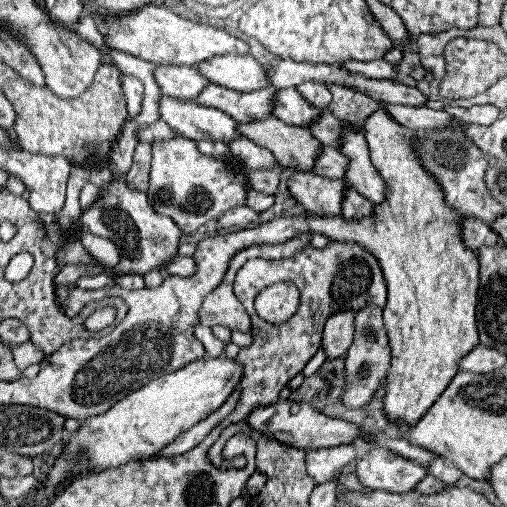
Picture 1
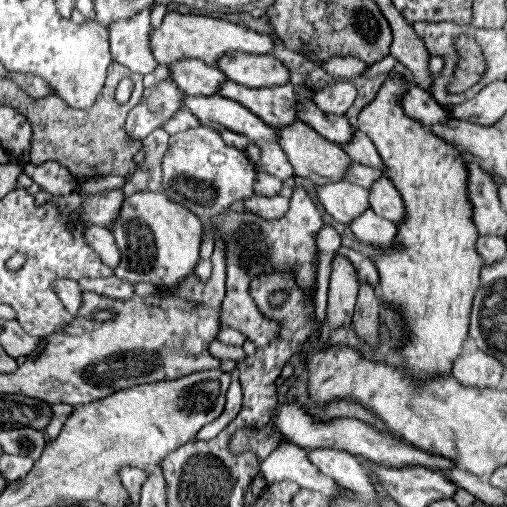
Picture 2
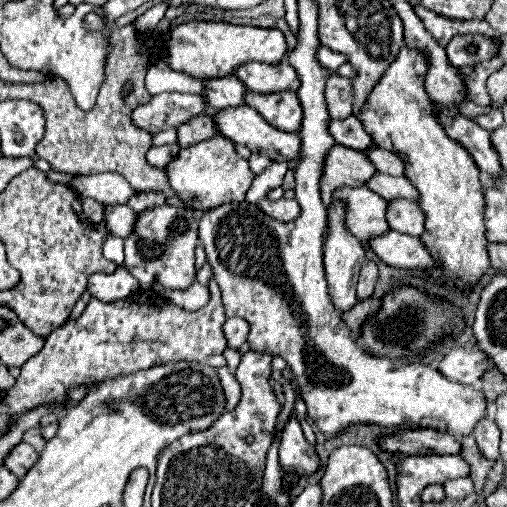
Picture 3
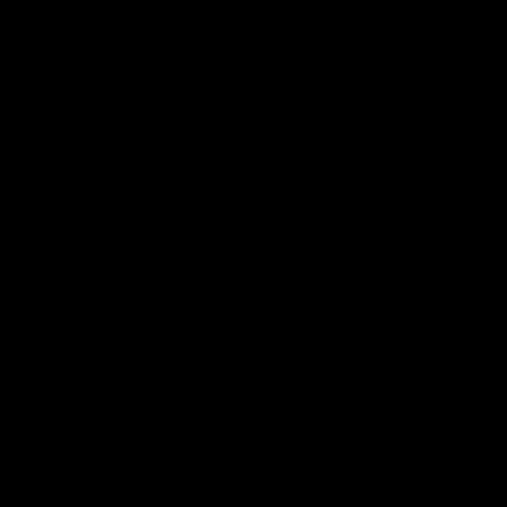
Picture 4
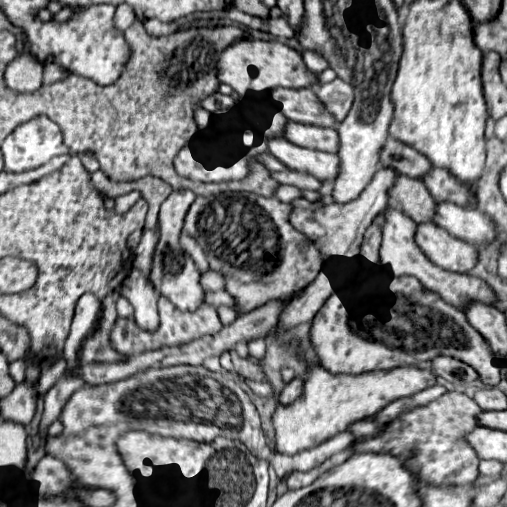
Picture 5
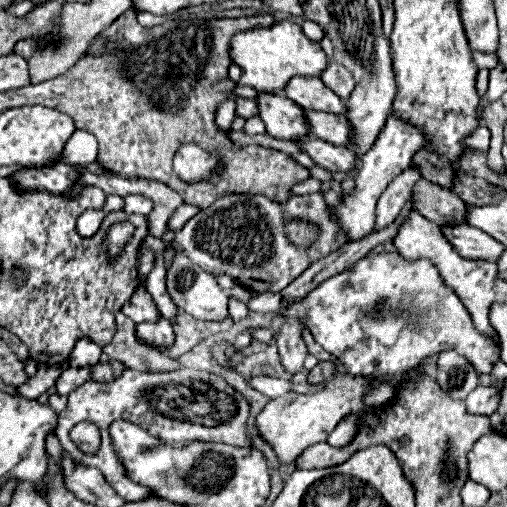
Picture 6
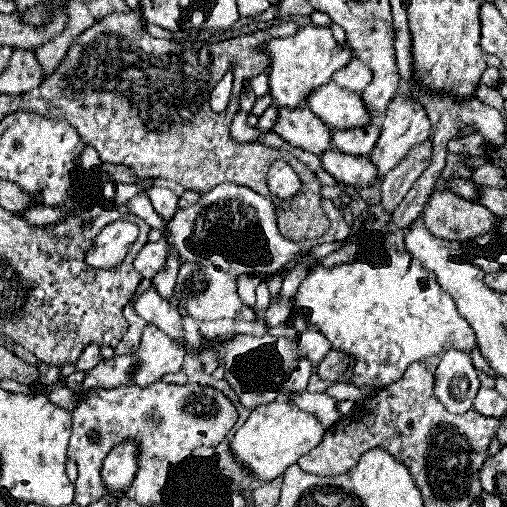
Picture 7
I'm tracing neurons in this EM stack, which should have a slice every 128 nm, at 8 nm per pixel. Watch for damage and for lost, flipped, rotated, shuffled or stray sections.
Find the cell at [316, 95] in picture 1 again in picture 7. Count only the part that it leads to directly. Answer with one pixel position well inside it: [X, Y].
[355, 78]

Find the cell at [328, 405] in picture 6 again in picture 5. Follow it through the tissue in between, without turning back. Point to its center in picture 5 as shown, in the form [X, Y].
[329, 406]

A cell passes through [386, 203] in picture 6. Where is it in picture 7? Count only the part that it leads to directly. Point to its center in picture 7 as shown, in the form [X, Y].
[396, 185]

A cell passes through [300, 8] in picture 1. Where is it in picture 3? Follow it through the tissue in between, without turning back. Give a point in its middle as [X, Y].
[373, 45]

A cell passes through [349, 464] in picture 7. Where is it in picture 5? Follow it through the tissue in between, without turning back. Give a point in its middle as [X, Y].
[430, 432]

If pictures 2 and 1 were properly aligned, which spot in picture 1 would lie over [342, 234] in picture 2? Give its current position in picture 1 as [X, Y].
[343, 233]

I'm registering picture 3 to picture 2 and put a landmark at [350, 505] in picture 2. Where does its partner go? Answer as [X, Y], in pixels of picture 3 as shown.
[361, 500]

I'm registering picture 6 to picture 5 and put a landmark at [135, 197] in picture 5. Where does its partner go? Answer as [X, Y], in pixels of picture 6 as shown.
[132, 205]

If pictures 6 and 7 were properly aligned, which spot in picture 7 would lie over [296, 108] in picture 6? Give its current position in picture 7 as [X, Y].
[300, 112]

